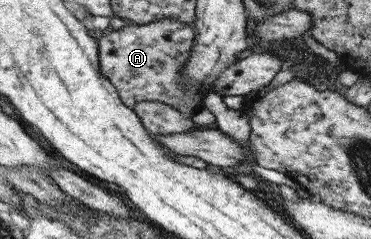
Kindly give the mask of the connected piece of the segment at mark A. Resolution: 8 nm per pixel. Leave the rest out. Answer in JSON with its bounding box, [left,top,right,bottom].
[98,18,205,115]

